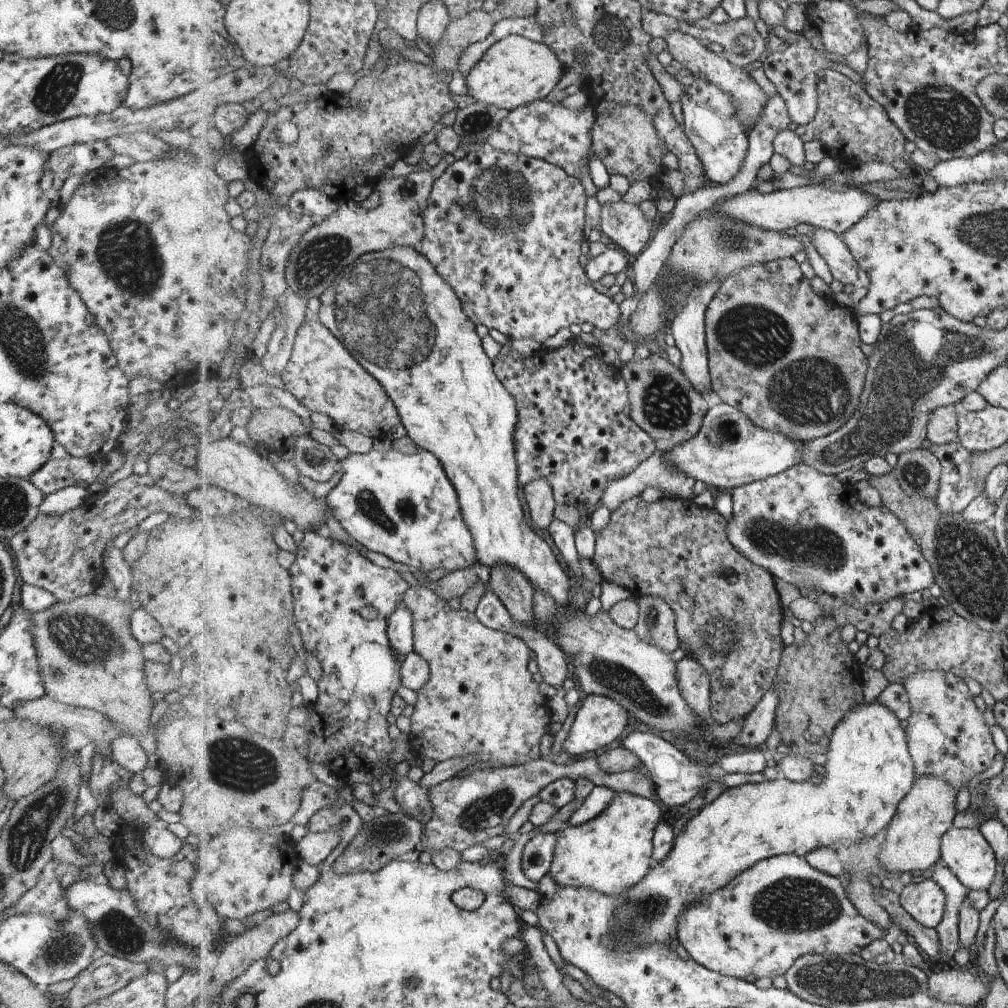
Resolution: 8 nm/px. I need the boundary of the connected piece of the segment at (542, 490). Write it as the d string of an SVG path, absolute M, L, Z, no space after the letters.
M547 479L530 482L524 490L524 498L528 504L530 520L535 529L549 530L554 521L557 508L554 490Z

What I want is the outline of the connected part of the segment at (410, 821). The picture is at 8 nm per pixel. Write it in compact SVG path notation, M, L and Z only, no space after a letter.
M387 811L383 816L374 818L373 822L363 822L359 834L348 844L343 851L343 856L336 860L335 870L339 874L371 872L374 868L380 870L384 865L391 864L392 861L415 862L421 858L425 846L423 846L424 824L417 818L408 815L404 811L390 813Z

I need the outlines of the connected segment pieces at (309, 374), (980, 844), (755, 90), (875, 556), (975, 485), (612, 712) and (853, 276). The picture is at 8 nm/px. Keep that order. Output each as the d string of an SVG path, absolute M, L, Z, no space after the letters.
M316 316L309 317L298 330L292 356L281 379L300 404L311 413L330 416L338 428L385 437L402 424L398 408L383 385Z
M953 827L942 836L941 860L969 889L989 890L997 876L993 847L979 829Z
M675 29L669 31L664 36L664 39L669 42L669 50L673 52L675 60L679 58L679 62L681 62L683 66L690 68L695 76L703 77L710 83L719 85L732 96L732 99L738 108L740 119L748 126L748 131L751 132L751 130L754 129L768 98L765 96L765 92L761 90L761 86L759 86L753 77L749 75L749 72L744 72L743 68L733 65L729 60L725 59L722 54L710 51L699 42L699 39L695 39L691 34L685 34L685 32L681 32L681 30Z
M799 463L782 473L732 491L733 513L728 520L728 537L744 557L767 569L775 578L802 587L817 589L823 598L841 599L858 608L889 603L913 592L923 592L935 582L935 571L918 540L887 506L867 506L855 494L843 494L833 508L833 484L823 482L823 472L813 465Z
M959 440L946 445L931 444L929 449L942 460L937 508L948 513L963 513L975 498L985 492L987 478L972 475L974 454Z
M595 694L587 695L582 700L567 739L563 743L564 750L569 754L587 754L587 752L595 752L603 746L609 746L627 728L629 715L630 712L611 697Z
M815 228L812 238L816 250L827 262L835 279L843 284L851 284L854 288L861 286L860 264L838 233L829 229Z

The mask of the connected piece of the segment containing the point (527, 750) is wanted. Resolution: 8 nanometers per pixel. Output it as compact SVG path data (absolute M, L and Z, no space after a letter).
M424 585L410 587L404 596L405 606L414 618L414 650L430 664L431 676L420 688L414 712L410 717L411 732L407 734L409 752L407 758L429 758L435 764L449 760L472 757L489 762L499 760L502 767L524 765L540 758L541 738L548 732L551 713L547 699L541 695L539 683L529 672L531 649L517 635L508 635L485 627L476 613L461 607L451 608L448 600Z

